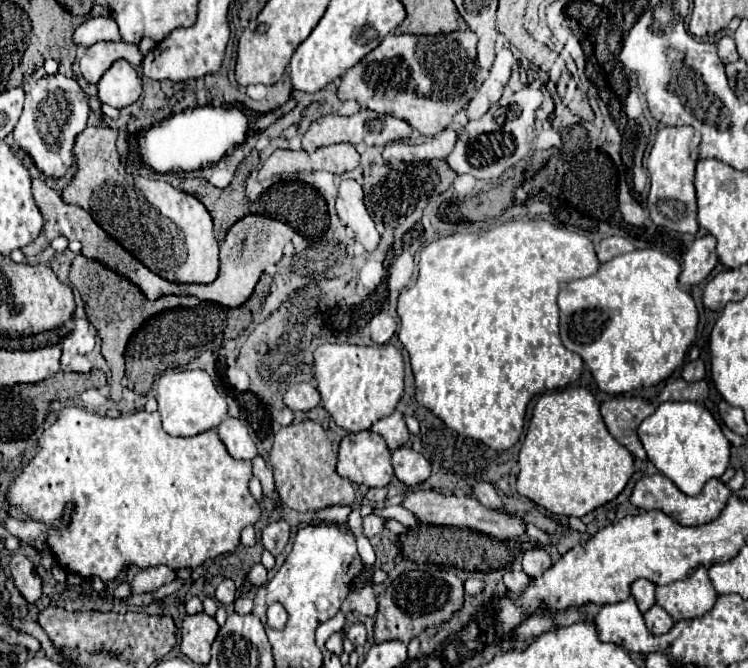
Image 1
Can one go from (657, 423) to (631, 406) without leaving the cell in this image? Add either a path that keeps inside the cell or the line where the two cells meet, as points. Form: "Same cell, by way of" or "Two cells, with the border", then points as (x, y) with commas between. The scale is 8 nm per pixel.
Two cells, with the border (647, 462), (648, 457), (639, 439), (637, 429), (649, 415), (652, 415), (652, 412), (656, 411), (657, 405)

